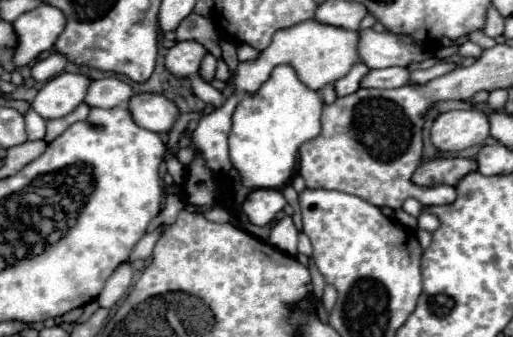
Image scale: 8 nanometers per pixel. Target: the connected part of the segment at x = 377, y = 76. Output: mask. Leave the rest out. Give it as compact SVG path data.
M387 67L387 69L373 69L361 79L361 87L373 89L393 89L403 87L409 81L409 69L405 67Z

